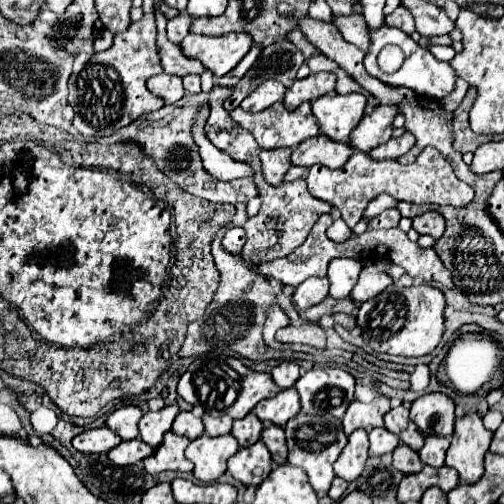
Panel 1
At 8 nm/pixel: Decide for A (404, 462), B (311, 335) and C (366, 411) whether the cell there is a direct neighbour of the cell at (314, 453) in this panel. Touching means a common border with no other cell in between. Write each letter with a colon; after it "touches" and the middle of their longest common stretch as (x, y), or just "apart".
A: apart
B: apart
C: touches (342, 429)

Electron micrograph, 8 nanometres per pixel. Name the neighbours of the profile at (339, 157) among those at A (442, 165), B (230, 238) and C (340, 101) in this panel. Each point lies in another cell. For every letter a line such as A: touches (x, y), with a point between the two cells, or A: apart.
A: touches (332, 168)
B: apart
C: touches (332, 139)

